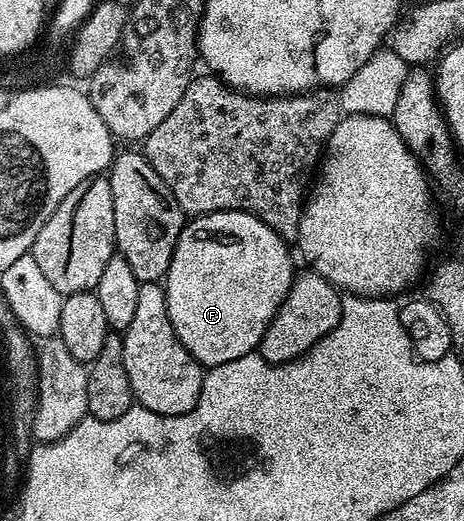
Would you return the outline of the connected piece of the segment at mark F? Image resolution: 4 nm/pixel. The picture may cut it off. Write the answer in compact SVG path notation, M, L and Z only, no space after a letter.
M224 210L186 221L163 285L171 324L202 367L239 360L260 347L295 277L289 250L290 243L247 212Z

